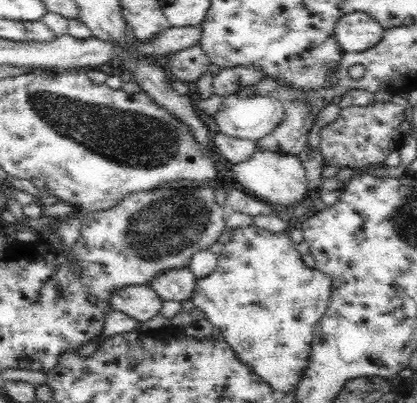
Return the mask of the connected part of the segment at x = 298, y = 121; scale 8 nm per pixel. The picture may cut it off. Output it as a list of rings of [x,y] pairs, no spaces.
[[[290,101],[283,121],[269,135],[260,139],[256,146],[293,155],[300,154],[307,148],[307,137],[315,121],[307,102]]]

